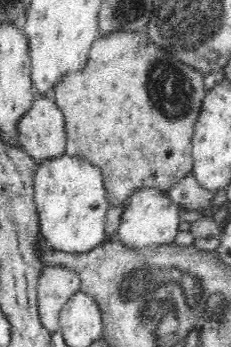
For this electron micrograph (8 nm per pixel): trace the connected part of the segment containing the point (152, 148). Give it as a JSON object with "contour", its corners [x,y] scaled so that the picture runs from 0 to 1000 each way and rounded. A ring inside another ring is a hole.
{"contour":[[[472,81],[472,92],[420,98],[381,173],[351,196],[247,219],[221,268],[277,334],[286,435],[316,450],[364,450],[442,484],[463,576],[485,591],[519,594],[580,545],[628,530],[727,553],[831,490],[831,392],[870,282],[892,262],[883,216],[831,184],[775,173],[740,147],[680,130],[636,81],[610,92]]]}

